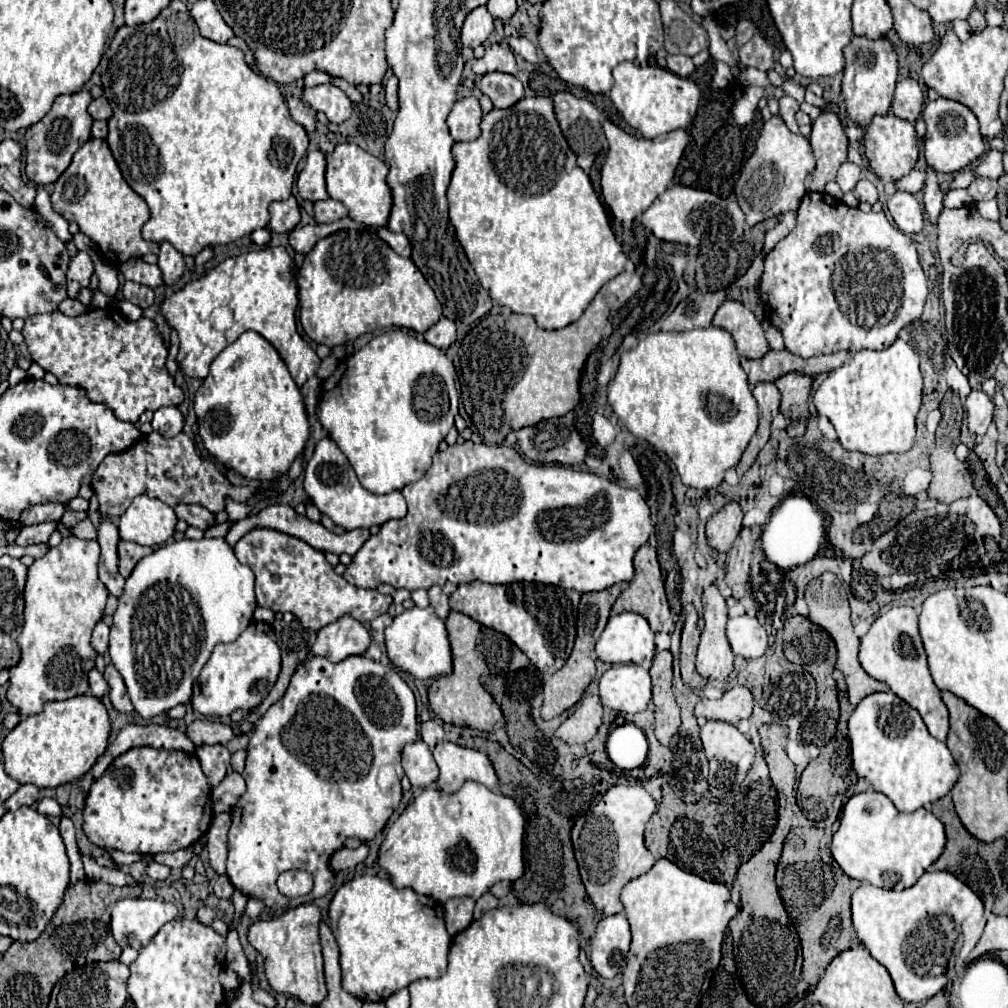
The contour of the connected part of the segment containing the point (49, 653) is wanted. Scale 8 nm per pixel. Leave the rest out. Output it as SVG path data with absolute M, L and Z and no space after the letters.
M68 537L62 539L60 545L50 547L48 553L40 559L36 559L28 567L28 579L26 579L26 589L24 589L24 629L18 635L18 645L22 651L20 663L10 669L10 685L6 691L6 699L10 705L18 709L22 717L36 715L42 711L44 703L48 701L58 701L58 699L70 699L76 695L90 693L88 687L88 671L94 667L96 651L90 647L90 635L94 625L102 619L108 589L106 585L98 579L96 565L100 557L100 547L98 541L84 541L78 537Z

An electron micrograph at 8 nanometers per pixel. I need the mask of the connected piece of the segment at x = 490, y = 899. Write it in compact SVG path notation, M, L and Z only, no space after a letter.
M486 893L484 897L480 897L478 901L476 901L476 909L474 909L474 919L480 919L486 911L490 911L490 909L496 909L498 907L498 897L494 897L492 893Z

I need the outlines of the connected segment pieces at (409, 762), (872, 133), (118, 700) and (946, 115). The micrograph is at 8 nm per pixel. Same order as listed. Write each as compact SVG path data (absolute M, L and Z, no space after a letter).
M422 739L404 747L402 767L414 789L424 789L438 779L438 765Z
M886 113L886 115L874 115L872 123L866 127L866 135L864 135L864 147L866 147L866 159L870 163L870 167L876 171L876 175L888 183L894 179L900 179L904 175L908 175L918 159L918 135L916 129L910 121L896 117L894 113Z
M106 665L104 679L106 679L108 685L110 685L110 701L112 701L112 705L114 705L120 713L130 713L130 711L134 711L132 701L130 701L128 691L126 691L126 685L124 685L124 679L122 679L122 675L116 671L114 665Z
M936 99L936 101L928 101L922 117L928 125L926 137L924 137L924 149L926 149L926 161L928 165L932 165L938 173L954 173L960 171L962 167L966 167L968 163L972 163L974 159L978 159L984 151L984 137L980 135L980 127L978 127L978 119L976 115L962 103L952 101L952 99Z

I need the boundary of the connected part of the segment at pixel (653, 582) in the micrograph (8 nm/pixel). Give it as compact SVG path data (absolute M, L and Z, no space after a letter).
M650 543L642 545L636 551L634 569L636 569L636 575L630 581L630 587L624 593L620 593L620 597L616 599L616 603L612 607L612 613L616 615L616 613L622 613L622 611L634 611L634 613L642 615L654 631L672 633L675 629L674 616L671 613L668 599L666 599L666 593L664 593L664 581L662 581L658 559L656 559L656 549Z

